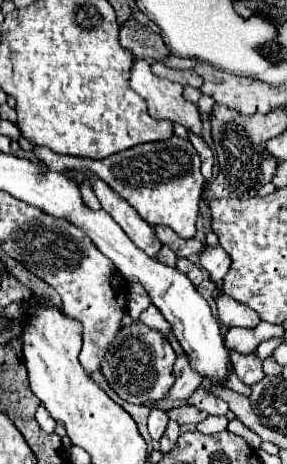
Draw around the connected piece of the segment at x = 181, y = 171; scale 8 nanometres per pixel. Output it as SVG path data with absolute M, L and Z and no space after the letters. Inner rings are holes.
M172 136L172 140L146 142L128 150L122 150L104 160L88 160L76 156L62 156L38 146L34 154L52 170L70 170L78 164L88 164L88 170L104 180L114 192L118 192L150 226L164 224L172 228L180 238L194 238L196 218L200 208L200 194L206 184L200 172L200 156L188 138Z

